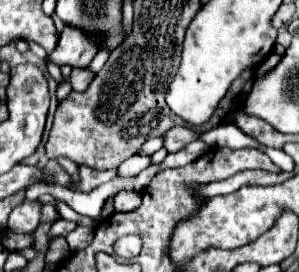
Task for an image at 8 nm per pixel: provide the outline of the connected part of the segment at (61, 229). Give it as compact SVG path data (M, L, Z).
M58 219L58 221L54 221L52 227L50 227L50 231L48 231L48 243L50 243L54 237L58 237L58 235L66 237L74 227L76 227L74 221L66 221L66 219Z

